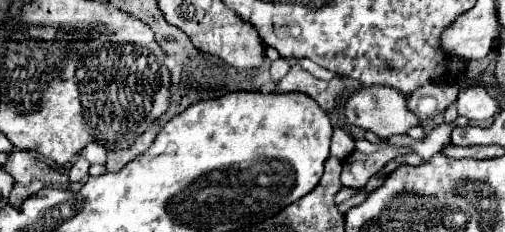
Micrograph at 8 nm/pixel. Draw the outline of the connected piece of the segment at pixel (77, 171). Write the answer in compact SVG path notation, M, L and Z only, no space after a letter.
M79 155L79 157L75 159L71 171L69 171L69 181L71 181L71 183L79 183L83 177L87 177L89 165L91 165L91 163L89 163L83 155Z

